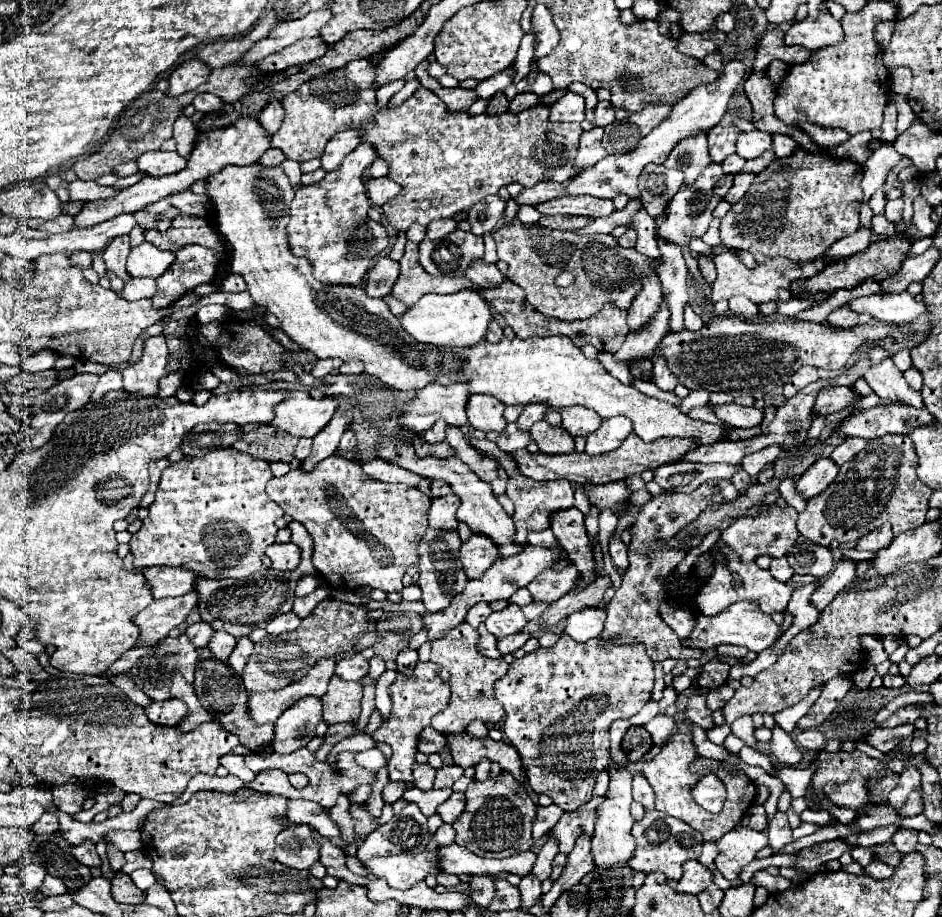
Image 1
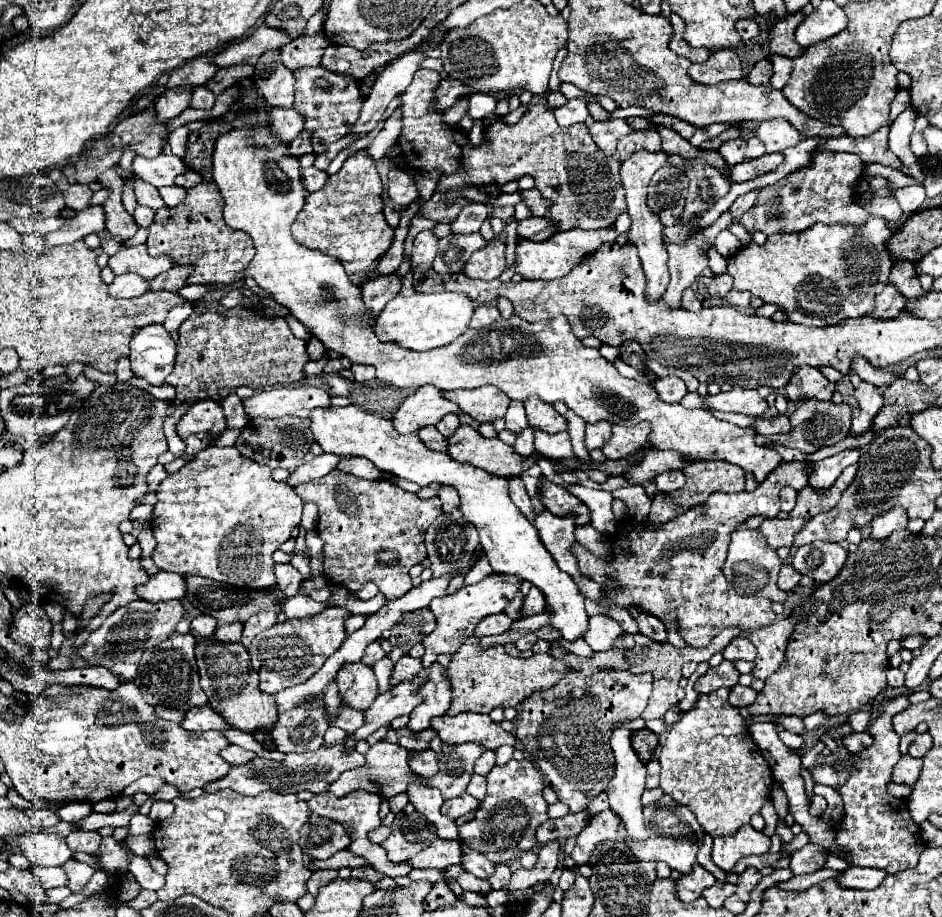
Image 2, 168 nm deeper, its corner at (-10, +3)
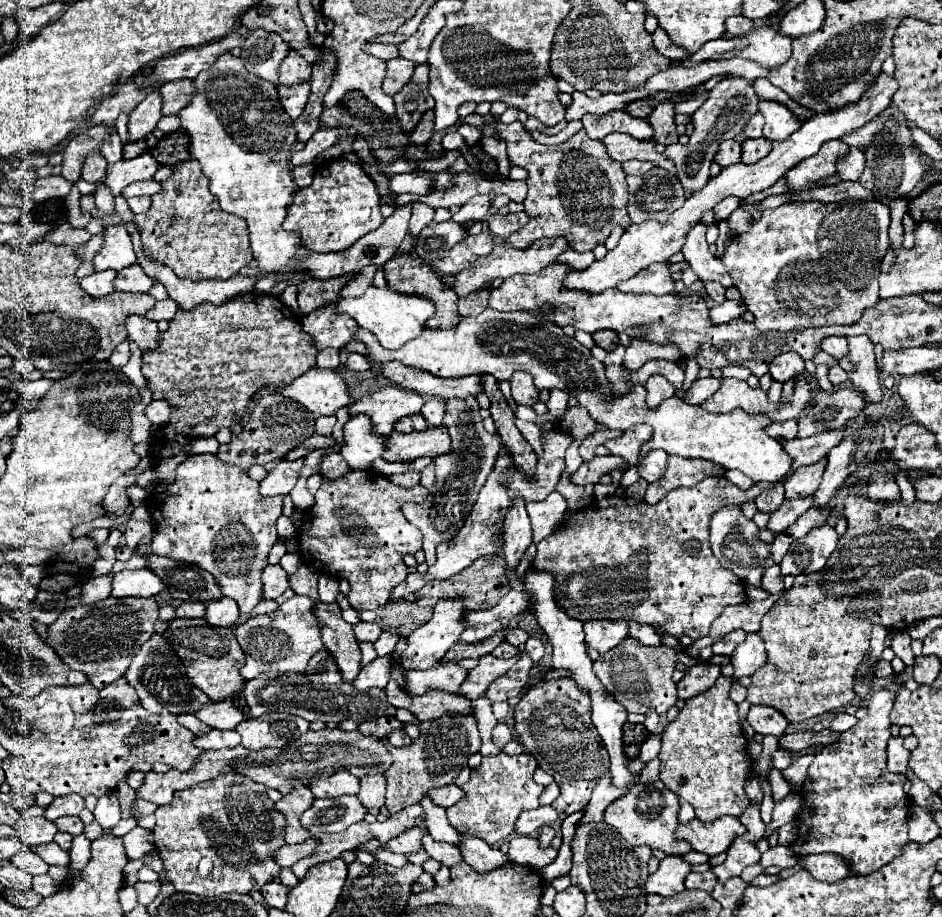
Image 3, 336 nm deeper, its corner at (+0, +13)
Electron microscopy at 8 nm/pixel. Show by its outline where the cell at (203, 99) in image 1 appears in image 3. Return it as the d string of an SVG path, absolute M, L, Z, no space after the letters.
M179 79L175 83L163 83L159 91L163 95L163 115L179 113L197 95L195 81L189 81L189 79Z

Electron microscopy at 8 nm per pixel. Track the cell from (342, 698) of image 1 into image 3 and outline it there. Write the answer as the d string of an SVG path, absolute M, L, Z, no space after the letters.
M317 603L317 619L323 625L323 643L337 661L343 681L353 683L361 671L361 649L353 635L353 627L343 621L337 603Z

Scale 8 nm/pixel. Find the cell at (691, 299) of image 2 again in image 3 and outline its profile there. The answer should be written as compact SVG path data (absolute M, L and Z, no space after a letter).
M653 263L641 269L637 275L627 279L625 283L617 285L621 291L629 293L653 293L653 295L667 295L675 291L675 281L669 263Z

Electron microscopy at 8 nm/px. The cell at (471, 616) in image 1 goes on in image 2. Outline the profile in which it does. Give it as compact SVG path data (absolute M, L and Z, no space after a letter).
M497 613L497 615L493 615L493 617L487 617L483 623L479 623L473 635L477 635L477 637L501 635L501 633L505 633L505 631L511 627L511 623L513 623L511 617L507 617L505 613Z

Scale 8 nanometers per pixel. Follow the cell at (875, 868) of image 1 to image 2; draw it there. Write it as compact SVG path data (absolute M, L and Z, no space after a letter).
M847 867L837 875L837 883L843 889L875 889L887 877L881 869L871 867Z

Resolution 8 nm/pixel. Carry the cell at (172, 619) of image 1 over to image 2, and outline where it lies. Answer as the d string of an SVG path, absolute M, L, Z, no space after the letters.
M135 599L129 605L115 609L115 613L111 613L111 617L107 617L107 621L103 621L103 625L95 629L95 633L91 633L89 639L79 647L79 655L87 657L87 661L91 661L91 667L111 669L111 673L119 677L119 683L129 683L135 679L139 655L145 649L151 649L157 643L165 641L175 631L175 625L181 621L181 617L181 601L165 601L151 605L147 601Z

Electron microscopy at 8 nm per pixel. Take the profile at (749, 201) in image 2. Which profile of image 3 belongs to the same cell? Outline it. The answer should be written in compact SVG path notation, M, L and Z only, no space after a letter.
M725 197L723 201L719 201L715 207L713 207L713 213L715 213L715 217L717 217L717 221L721 221L721 219L727 219L737 207L739 207L739 203L741 203L741 199L739 197Z

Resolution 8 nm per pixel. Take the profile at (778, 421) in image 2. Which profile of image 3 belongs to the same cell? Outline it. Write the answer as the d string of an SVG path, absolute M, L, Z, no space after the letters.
M773 421L769 427L765 427L765 433L771 435L773 439L783 437L783 439L793 439L797 435L797 421Z

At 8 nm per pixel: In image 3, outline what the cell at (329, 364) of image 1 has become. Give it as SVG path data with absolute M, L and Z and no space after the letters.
M321 349L317 353L317 367L335 369L339 365L339 349Z

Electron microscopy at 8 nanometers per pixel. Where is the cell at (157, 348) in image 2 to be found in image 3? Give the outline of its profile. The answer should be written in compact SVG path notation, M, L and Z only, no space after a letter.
M131 315L125 323L127 327L127 337L129 341L137 343L137 347L145 353L145 351L155 351L159 345L159 327L155 321L147 319L147 317L137 317Z

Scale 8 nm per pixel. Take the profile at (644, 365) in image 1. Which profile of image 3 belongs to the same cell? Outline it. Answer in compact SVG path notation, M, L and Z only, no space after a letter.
M597 331L593 333L593 339L599 347L603 347L605 351L613 351L619 345L619 333L617 331Z

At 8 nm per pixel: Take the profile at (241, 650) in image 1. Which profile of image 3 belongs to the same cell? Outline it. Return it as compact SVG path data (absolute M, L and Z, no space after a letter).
M189 455L183 463L177 465L175 481L167 485L165 491L155 491L149 495L147 507L153 517L153 553L175 561L183 559L209 571L217 583L221 583L225 597L237 601L241 615L249 615L263 601L261 571L269 565L269 549L279 539L275 521L281 515L283 495L263 497L259 493L259 483L247 475L247 469L227 465L217 455Z

